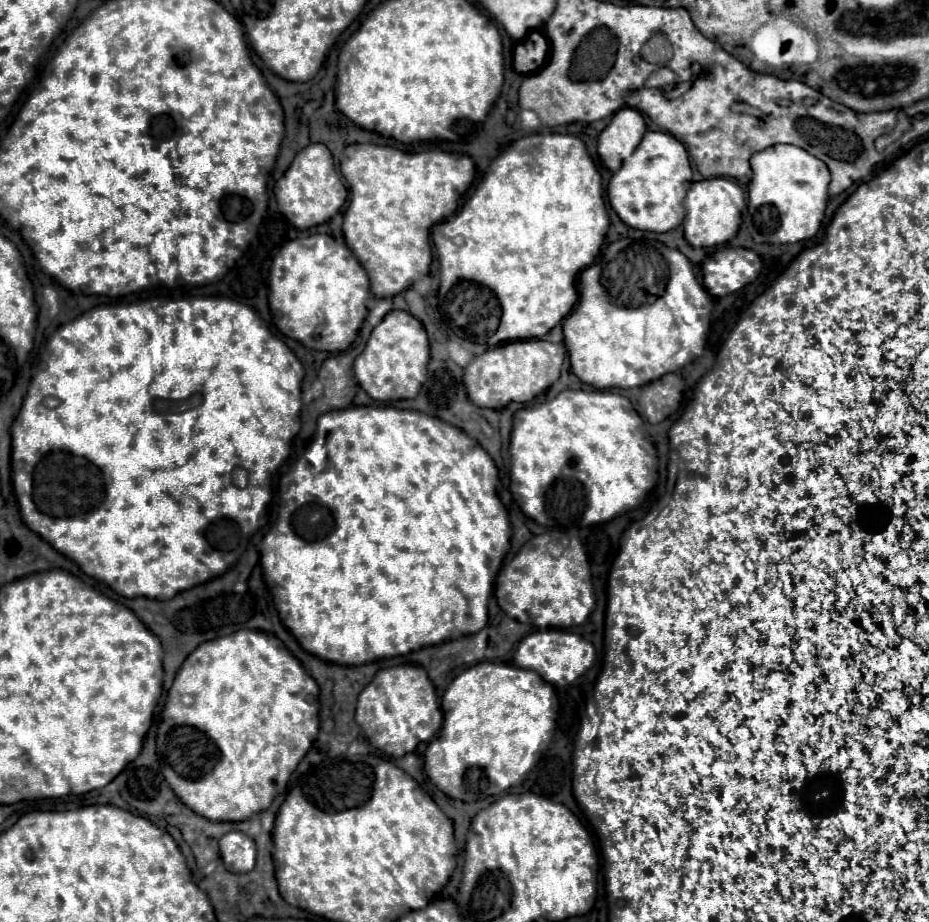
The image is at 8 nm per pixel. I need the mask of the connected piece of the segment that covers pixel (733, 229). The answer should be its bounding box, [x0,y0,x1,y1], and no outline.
[683,177,745,247]

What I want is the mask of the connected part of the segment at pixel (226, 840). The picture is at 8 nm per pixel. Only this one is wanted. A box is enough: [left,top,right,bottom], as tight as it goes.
[219,831,255,873]

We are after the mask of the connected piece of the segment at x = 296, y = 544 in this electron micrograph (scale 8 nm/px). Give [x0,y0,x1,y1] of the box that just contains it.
[259,405,511,665]

